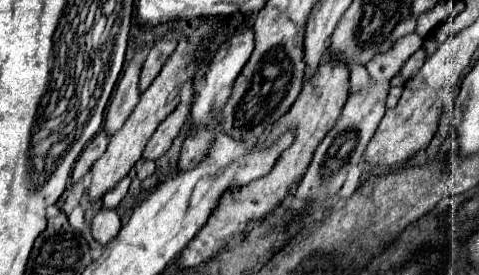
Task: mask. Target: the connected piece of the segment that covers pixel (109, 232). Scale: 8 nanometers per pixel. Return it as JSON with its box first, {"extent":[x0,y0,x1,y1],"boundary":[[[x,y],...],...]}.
{"extent":[93,209,121,245],"boundary":[[[101,209],[95,217],[93,217],[93,237],[95,241],[99,241],[101,245],[107,245],[107,241],[111,241],[121,229],[121,219],[117,215],[115,209]]]}

